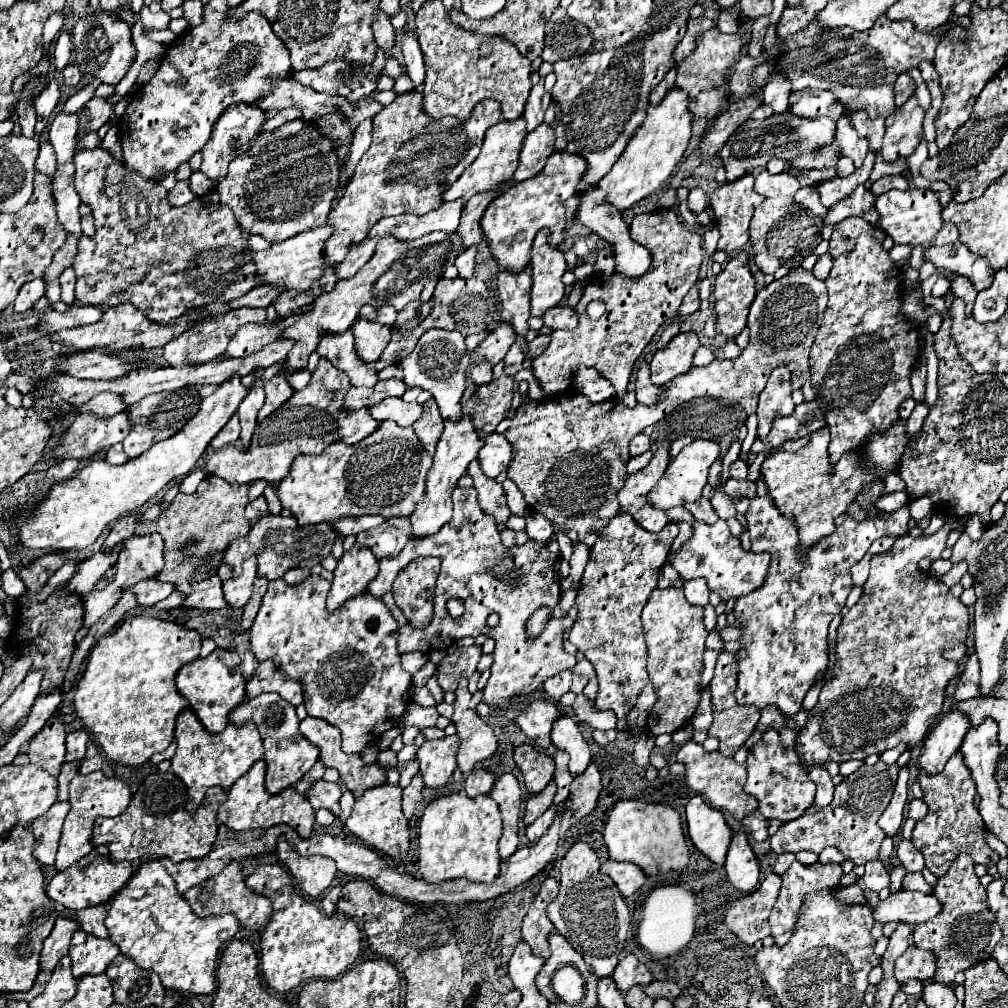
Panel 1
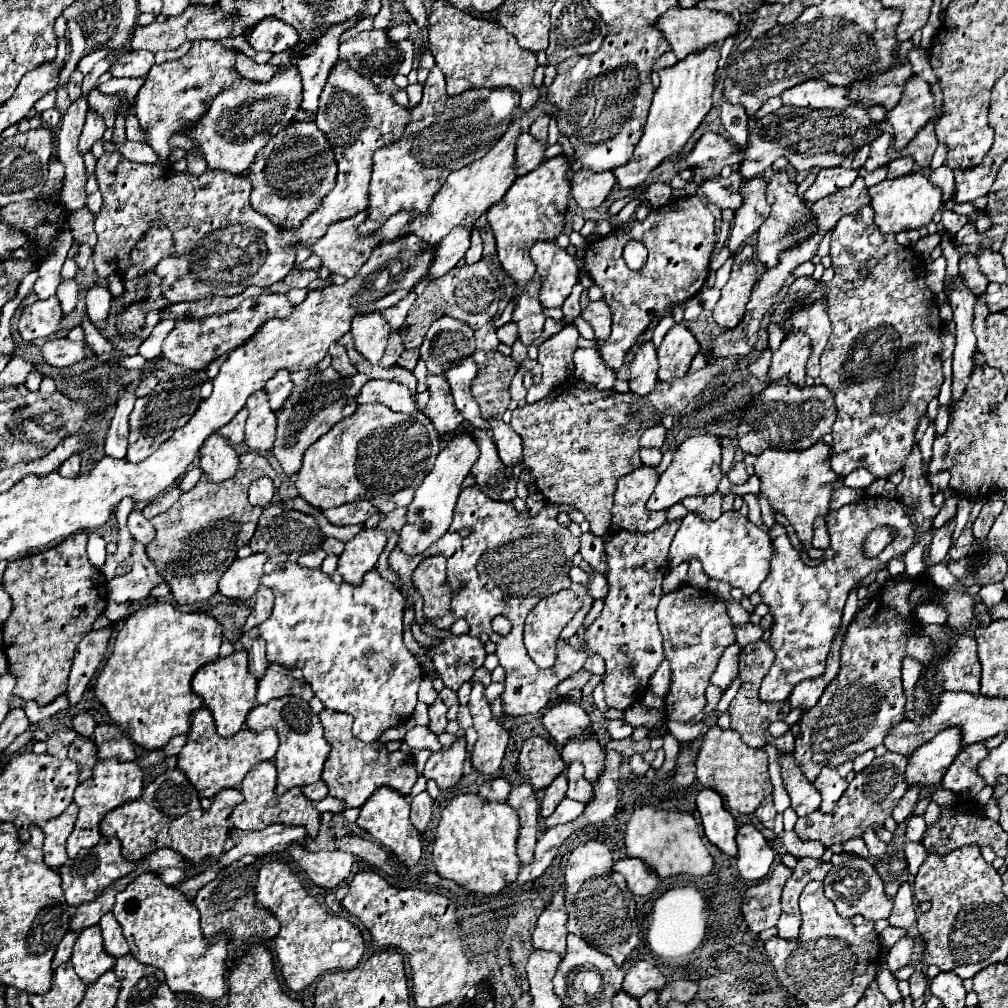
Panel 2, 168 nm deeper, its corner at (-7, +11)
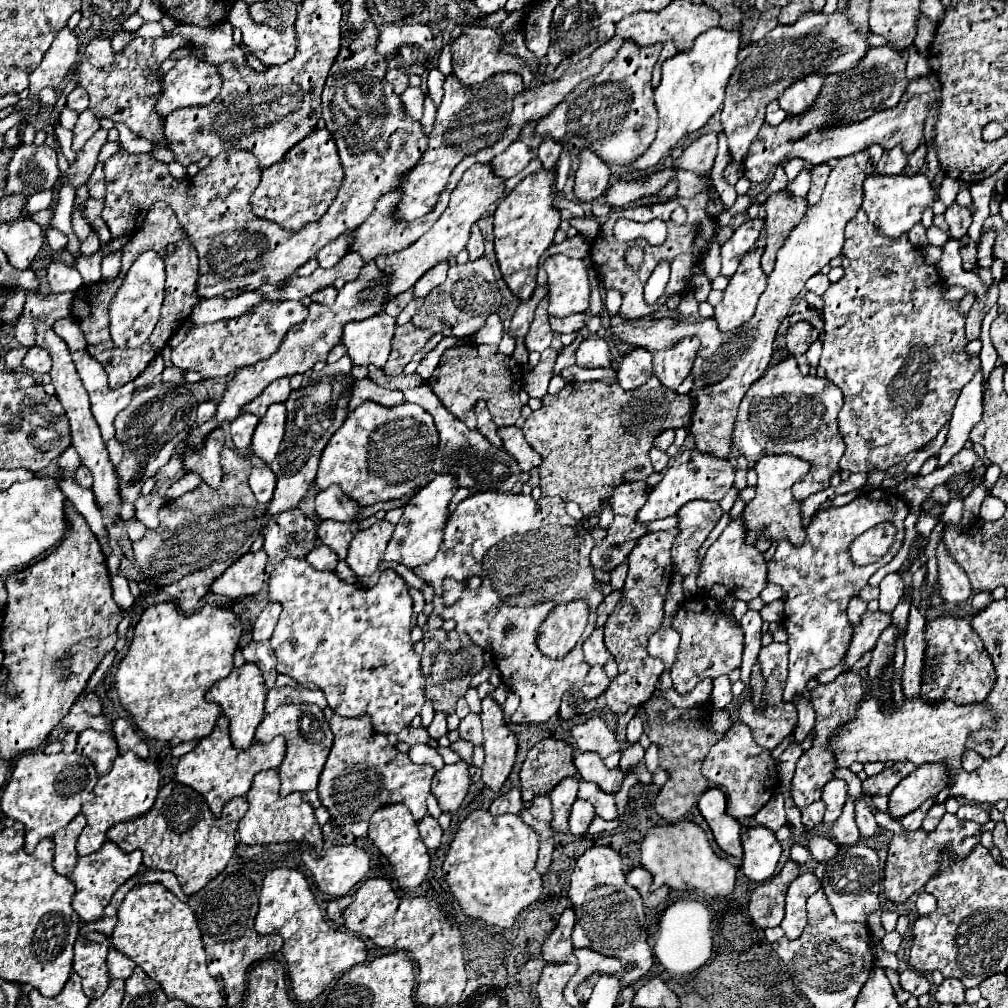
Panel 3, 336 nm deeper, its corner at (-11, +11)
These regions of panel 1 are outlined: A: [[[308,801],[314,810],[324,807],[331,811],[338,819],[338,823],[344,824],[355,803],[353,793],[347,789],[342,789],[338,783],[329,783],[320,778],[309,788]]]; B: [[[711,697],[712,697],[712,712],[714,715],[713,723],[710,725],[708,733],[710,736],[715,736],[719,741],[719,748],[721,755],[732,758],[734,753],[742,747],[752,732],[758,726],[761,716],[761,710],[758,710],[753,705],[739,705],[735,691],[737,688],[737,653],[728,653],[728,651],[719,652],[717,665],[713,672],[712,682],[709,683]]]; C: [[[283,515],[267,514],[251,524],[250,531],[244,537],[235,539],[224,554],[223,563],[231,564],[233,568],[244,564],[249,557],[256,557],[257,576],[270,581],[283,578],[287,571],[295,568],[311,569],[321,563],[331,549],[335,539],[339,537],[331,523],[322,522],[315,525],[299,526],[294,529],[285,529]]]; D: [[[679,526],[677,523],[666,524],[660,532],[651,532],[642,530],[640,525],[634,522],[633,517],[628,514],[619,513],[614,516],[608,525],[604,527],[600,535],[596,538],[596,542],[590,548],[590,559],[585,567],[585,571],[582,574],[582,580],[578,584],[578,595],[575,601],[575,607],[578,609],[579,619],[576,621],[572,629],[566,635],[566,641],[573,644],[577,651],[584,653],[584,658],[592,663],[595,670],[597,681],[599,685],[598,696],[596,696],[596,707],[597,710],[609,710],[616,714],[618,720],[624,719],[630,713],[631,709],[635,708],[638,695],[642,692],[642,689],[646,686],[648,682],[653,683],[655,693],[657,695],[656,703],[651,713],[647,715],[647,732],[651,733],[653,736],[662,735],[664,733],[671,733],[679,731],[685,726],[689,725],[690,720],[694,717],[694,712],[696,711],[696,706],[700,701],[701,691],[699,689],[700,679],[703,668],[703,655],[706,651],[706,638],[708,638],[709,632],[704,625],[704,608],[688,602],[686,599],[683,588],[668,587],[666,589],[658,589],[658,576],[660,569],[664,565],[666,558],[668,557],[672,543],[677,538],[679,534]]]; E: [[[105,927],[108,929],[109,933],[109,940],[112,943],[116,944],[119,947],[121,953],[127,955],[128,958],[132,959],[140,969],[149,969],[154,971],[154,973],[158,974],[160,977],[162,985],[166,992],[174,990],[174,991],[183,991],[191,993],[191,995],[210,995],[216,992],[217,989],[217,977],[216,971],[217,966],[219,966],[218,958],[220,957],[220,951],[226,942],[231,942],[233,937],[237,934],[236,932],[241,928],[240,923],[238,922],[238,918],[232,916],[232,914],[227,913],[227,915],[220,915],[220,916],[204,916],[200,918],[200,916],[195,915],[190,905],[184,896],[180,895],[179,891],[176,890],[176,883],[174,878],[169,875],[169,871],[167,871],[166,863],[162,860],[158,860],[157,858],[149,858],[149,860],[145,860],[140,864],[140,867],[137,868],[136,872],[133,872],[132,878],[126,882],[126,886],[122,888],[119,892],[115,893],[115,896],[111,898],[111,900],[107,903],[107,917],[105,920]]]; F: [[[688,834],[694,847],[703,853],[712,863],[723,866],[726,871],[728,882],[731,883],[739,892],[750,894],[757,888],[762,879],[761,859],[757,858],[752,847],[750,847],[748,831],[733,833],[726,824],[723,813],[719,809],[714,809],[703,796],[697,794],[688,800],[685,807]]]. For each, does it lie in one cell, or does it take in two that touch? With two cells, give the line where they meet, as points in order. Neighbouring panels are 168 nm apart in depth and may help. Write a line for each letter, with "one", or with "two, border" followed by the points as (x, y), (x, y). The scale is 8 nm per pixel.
A: two, border (344, 789), (338, 800), (340, 810), (338, 818)
B: one
C: one
D: two, border (656, 587), (648, 596), (640, 614), (644, 640), (647, 645), (646, 672), (649, 681)
E: one
F: two, border (733, 833), (722, 863), (723, 865)

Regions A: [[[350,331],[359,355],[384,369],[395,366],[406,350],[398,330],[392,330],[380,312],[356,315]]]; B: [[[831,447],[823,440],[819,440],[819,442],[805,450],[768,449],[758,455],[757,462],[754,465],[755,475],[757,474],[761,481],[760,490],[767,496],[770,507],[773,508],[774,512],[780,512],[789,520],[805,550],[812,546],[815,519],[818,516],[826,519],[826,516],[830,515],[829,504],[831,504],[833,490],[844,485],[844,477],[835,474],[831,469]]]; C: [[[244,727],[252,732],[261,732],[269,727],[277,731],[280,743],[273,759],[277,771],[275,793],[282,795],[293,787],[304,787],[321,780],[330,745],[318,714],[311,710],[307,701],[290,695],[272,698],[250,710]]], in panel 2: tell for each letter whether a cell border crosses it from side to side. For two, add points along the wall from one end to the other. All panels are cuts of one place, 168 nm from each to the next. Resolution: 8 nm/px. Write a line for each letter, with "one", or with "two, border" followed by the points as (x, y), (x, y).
A: two, border (392, 330), (378, 361), (379, 364)
B: one
C: one

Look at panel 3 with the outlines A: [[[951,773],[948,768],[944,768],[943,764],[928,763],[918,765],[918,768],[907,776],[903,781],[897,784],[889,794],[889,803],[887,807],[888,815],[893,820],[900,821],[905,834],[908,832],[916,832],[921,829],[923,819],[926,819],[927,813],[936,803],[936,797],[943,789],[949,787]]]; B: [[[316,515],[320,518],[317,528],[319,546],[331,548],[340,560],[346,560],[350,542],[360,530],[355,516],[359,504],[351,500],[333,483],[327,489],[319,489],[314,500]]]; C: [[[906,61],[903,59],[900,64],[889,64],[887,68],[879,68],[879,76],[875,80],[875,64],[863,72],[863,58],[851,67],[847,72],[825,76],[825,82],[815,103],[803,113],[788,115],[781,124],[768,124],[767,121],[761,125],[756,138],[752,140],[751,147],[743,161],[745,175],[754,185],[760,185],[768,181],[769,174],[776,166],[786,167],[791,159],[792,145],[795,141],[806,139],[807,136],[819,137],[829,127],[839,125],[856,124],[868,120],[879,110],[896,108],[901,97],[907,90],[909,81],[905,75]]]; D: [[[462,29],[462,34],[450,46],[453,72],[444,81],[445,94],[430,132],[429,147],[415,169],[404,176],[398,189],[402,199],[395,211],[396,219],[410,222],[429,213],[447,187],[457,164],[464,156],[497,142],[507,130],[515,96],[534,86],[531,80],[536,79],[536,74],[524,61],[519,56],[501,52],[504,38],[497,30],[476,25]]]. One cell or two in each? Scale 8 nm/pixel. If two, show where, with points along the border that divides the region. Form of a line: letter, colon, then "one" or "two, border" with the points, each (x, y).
A: two, border (935, 799), (926, 799), (899, 820)
B: two, border (320, 520), (337, 521), (354, 521)
C: one
D: two, border (452, 72), (464, 85), (473, 85), (500, 71), (517, 71), (526, 88)

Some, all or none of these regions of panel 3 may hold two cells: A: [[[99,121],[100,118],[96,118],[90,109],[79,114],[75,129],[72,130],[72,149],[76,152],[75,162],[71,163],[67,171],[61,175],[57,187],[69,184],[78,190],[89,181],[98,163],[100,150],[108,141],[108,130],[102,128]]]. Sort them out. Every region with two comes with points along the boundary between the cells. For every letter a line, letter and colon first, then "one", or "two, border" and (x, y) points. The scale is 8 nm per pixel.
A: two, border (101, 128), (88, 140), (76, 153)

